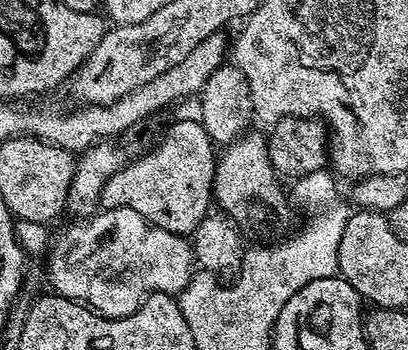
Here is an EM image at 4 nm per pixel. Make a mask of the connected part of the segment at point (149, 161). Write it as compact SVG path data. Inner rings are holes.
M200 120L177 121L165 133L165 138L154 147L150 153L134 156L129 164L124 165L107 183L101 192L100 204L107 209L115 207L131 207L131 211L139 211L143 219L147 219L150 225L163 227L163 231L171 231L182 235L192 235L195 227L204 217L209 216L211 206L209 200L215 196L213 180L217 170L217 157L215 156L215 144L209 137Z

